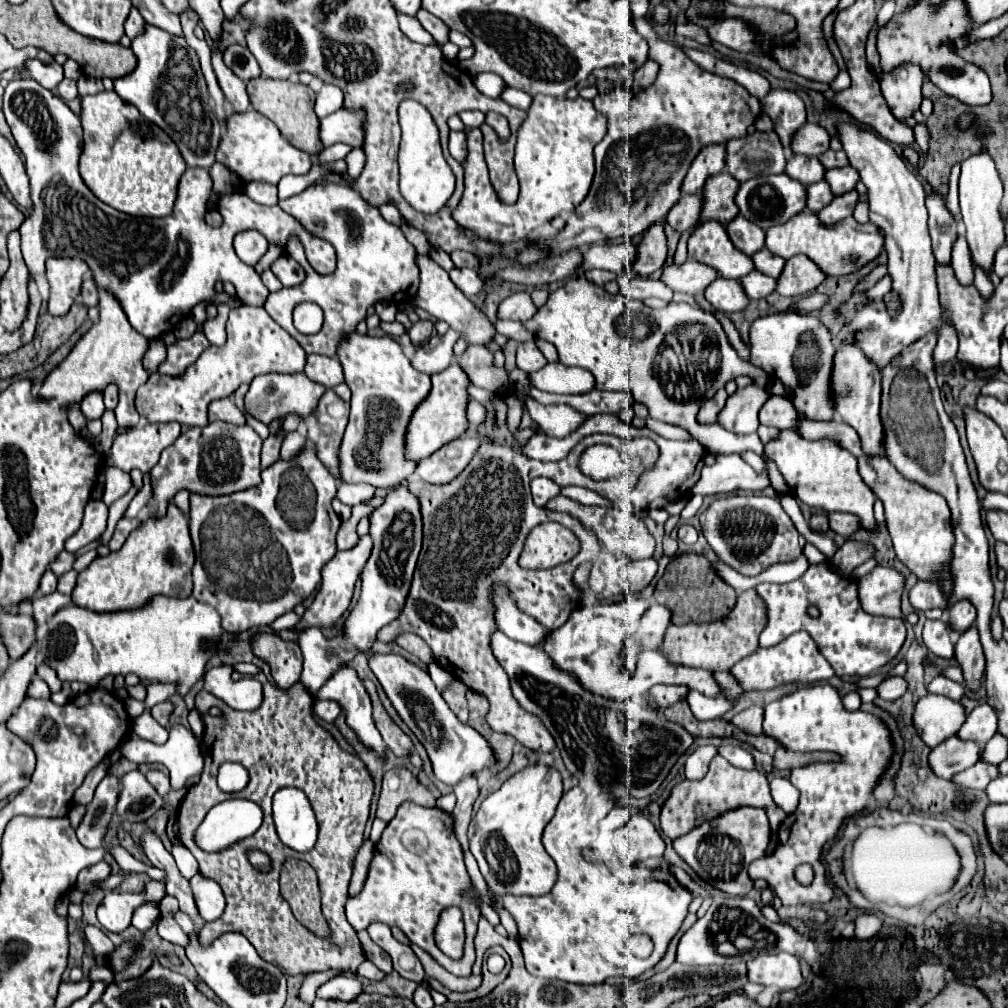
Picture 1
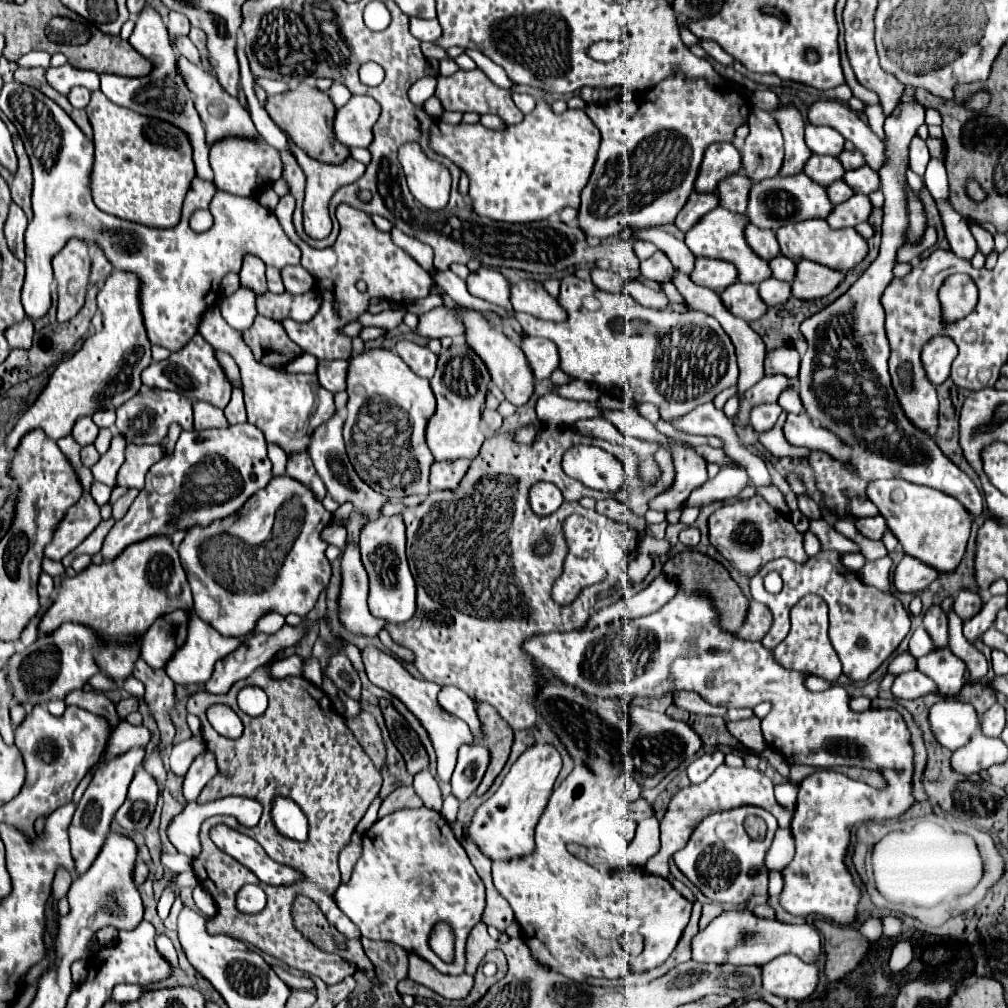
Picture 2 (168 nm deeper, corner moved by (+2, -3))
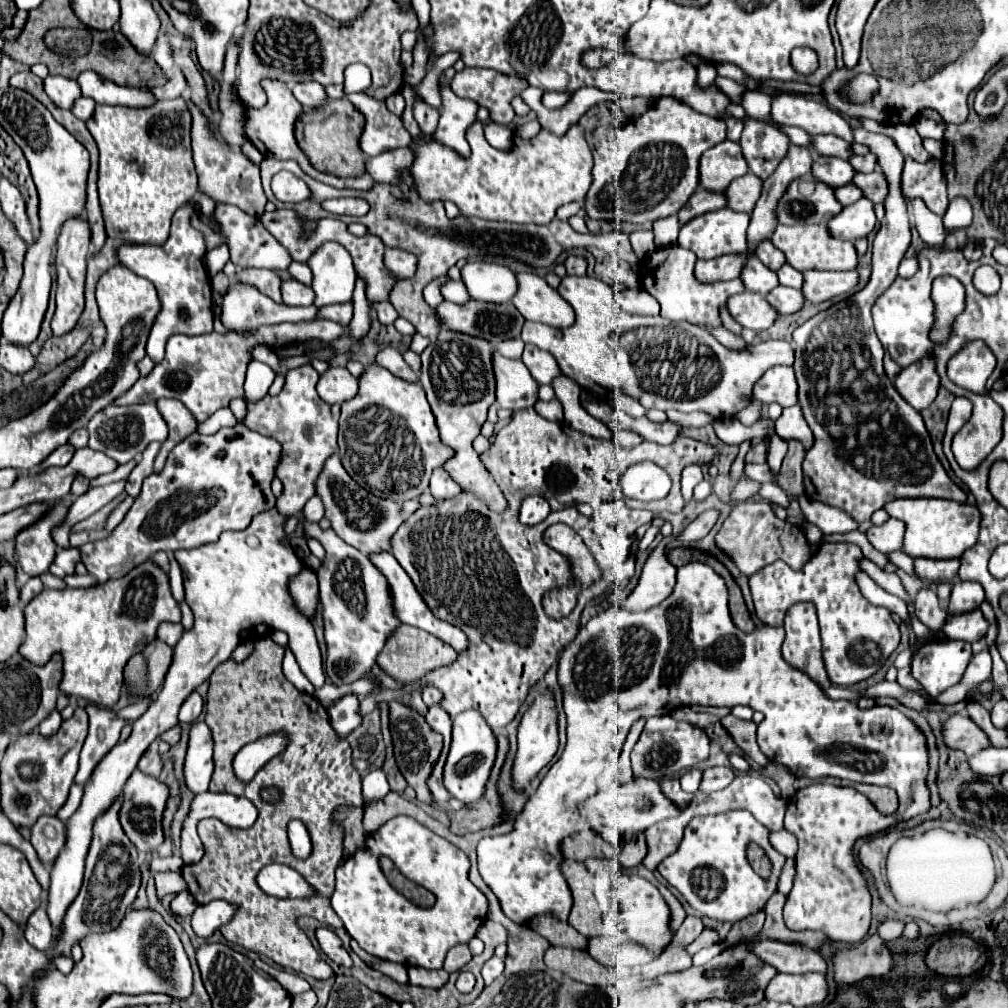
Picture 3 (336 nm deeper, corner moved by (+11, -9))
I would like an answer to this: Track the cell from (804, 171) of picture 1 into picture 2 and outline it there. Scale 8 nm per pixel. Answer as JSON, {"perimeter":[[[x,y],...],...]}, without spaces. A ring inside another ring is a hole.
{"perimeter":[[[812,155],[804,167],[804,173],[814,179],[816,183],[820,183],[822,187],[828,187],[830,183],[842,179],[842,175],[846,173],[842,163],[838,163],[836,157],[830,155]]]}

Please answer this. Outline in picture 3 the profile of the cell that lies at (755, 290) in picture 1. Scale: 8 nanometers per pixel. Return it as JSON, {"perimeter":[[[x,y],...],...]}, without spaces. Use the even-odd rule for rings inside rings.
{"perimeter":[[[775,287],[767,297],[769,305],[773,309],[777,309],[779,315],[787,315],[787,313],[795,313],[803,307],[805,299],[801,297],[801,291],[799,289],[791,289],[791,287]]]}

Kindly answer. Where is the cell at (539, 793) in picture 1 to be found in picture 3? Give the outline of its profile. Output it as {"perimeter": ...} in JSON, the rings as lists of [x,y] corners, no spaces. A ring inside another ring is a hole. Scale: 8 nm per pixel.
{"perimeter":[[[541,693],[533,701],[529,711],[523,715],[517,739],[519,739],[519,747],[517,747],[517,755],[515,755],[513,769],[511,769],[511,785],[517,793],[523,793],[525,789],[529,789],[535,775],[557,753],[557,745],[559,745],[559,739],[557,739],[557,713],[555,713],[555,703],[553,703],[551,693]]]}

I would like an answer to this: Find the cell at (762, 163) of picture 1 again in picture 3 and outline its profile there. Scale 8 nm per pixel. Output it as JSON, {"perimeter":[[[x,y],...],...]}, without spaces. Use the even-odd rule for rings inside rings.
{"perimeter":[[[745,117],[743,123],[745,123],[745,129],[739,145],[743,149],[747,167],[759,179],[767,179],[785,157],[789,139],[771,123],[755,121],[751,117]]]}

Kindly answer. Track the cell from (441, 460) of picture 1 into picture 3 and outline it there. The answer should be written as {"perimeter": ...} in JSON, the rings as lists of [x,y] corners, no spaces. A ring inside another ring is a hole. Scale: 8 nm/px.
{"perimeter":[[[435,469],[431,475],[431,495],[439,501],[439,499],[451,499],[455,495],[461,493],[461,485],[457,481],[453,481],[453,477],[449,473],[445,473],[445,469]]]}

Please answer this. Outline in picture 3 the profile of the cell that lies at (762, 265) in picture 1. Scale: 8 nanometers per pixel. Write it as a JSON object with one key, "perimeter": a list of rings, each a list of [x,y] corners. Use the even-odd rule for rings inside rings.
{"perimeter":[[[787,263],[777,271],[777,277],[779,277],[781,285],[793,287],[793,289],[801,289],[801,285],[803,285],[803,275],[797,269],[793,269],[791,265],[787,265]]]}

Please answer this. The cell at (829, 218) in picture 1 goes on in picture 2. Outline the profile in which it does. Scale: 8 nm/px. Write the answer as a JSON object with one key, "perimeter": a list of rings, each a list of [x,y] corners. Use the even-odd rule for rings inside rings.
{"perimeter":[[[854,195],[846,203],[840,203],[832,209],[828,215],[828,225],[832,229],[844,229],[844,227],[856,227],[862,221],[868,221],[872,213],[872,203],[868,195]]]}

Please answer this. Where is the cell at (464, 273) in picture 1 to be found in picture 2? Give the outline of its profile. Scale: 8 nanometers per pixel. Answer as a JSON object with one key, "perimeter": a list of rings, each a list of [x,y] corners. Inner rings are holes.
{"perimeter":[[[482,265],[480,273],[468,275],[466,283],[468,283],[468,291],[472,295],[506,309],[510,314],[509,323],[519,335],[523,335],[520,324],[514,318],[515,311],[512,309],[512,303],[510,303],[510,283],[498,269]]]}

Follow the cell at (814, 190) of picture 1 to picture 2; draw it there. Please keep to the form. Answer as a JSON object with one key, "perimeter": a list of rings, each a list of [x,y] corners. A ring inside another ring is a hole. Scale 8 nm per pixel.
{"perimeter":[[[840,179],[840,181],[836,181],[836,183],[832,183],[828,189],[828,197],[830,197],[830,201],[834,203],[834,205],[838,205],[838,203],[844,203],[846,199],[850,199],[852,195],[854,195],[854,191],[852,189],[848,189],[848,185]]]}

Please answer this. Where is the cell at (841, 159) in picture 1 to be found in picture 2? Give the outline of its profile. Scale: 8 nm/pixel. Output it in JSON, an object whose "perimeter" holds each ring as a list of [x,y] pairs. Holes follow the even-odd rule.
{"perimeter":[[[844,151],[842,155],[838,155],[838,159],[842,161],[844,169],[858,169],[864,165],[860,151]]]}

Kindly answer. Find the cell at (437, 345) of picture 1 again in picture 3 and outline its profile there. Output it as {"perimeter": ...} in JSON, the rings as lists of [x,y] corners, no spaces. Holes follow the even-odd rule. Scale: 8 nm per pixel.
{"perimeter":[[[385,347],[383,351],[379,351],[377,363],[379,363],[381,367],[389,369],[391,373],[395,373],[397,377],[405,379],[405,381],[411,381],[411,383],[417,383],[417,381],[419,381],[419,375],[405,363],[403,355],[401,355],[395,347]]]}

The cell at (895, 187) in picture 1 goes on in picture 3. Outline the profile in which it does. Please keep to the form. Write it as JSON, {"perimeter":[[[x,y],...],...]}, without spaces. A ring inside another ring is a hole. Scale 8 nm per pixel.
{"perimeter":[[[777,93],[773,95],[773,121],[781,125],[795,125],[805,129],[811,137],[819,133],[831,133],[847,143],[853,143],[853,131],[845,117],[829,105],[805,95]]]}

